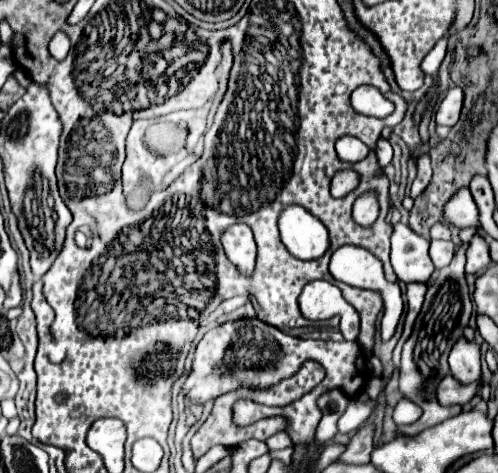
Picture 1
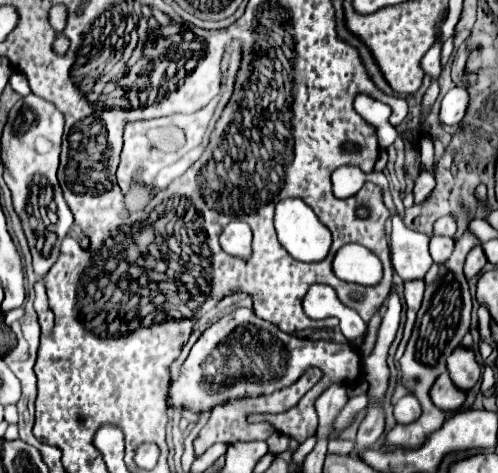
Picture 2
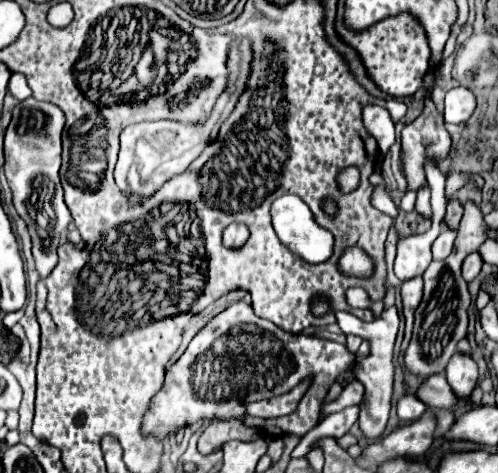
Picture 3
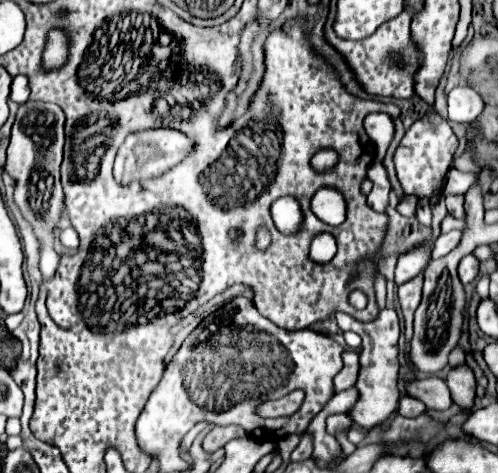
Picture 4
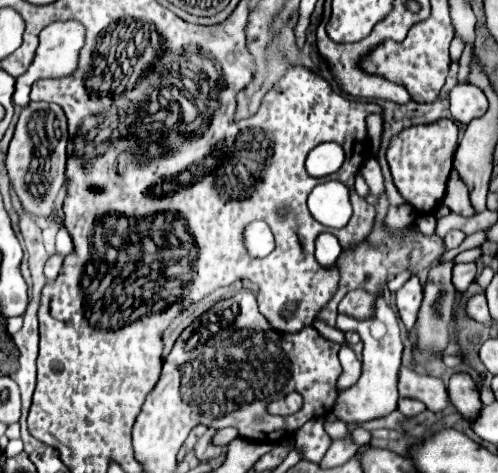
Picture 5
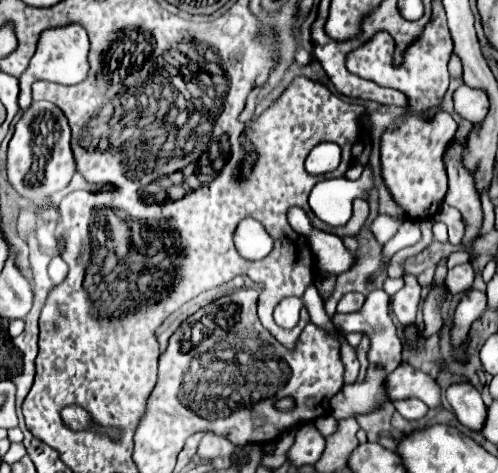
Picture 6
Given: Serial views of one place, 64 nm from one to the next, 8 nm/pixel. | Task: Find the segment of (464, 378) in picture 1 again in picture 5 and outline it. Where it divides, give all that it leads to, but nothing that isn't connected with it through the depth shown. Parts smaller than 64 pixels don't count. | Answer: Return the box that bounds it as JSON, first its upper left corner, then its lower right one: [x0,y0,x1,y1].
[448,374,482,422]

